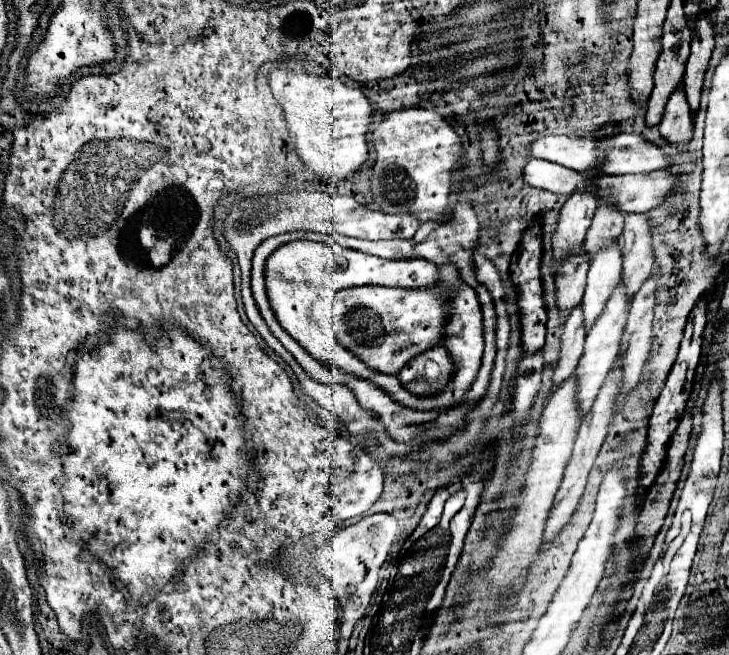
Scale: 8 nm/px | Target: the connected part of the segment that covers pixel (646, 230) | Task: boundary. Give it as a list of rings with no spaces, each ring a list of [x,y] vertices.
[[[626,213],[620,249],[624,253],[622,277],[632,285],[632,295],[640,285],[652,275],[654,251],[652,251],[652,231],[646,213]]]

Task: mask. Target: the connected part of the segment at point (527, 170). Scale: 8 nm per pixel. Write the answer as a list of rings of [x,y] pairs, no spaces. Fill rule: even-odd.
[[[528,159],[528,163],[522,169],[522,179],[524,183],[532,187],[548,189],[560,195],[572,195],[574,191],[586,191],[590,185],[590,177],[586,177],[584,173],[566,169],[562,165],[556,165],[544,159]]]

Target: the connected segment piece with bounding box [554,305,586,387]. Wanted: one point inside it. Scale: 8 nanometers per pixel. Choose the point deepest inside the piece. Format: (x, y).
(574, 334)

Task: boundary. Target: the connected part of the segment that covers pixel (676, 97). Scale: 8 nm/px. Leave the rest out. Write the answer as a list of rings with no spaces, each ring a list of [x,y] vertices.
[[[678,85],[672,91],[672,95],[666,103],[666,109],[662,113],[662,121],[660,121],[658,129],[660,129],[660,135],[668,143],[686,145],[692,139],[692,129],[694,129],[692,109],[686,101],[686,93],[684,93],[682,85]]]

